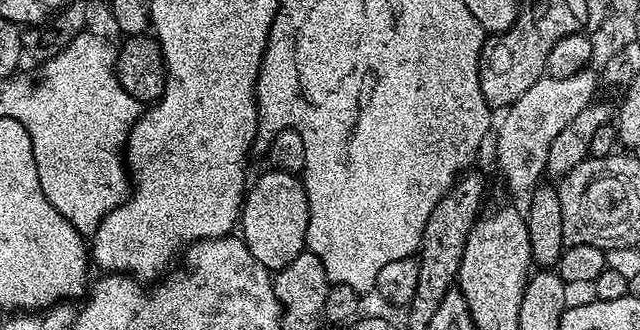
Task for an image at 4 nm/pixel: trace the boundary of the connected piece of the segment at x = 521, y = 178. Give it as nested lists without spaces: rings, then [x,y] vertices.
[[[587,70],[572,74],[572,78],[552,78],[541,76],[529,90],[524,90],[516,102],[505,109],[502,125],[497,125],[498,145],[494,152],[498,155],[498,164],[502,167],[504,175],[510,179],[514,188],[526,188],[530,190],[539,183],[548,162],[548,149],[552,142],[580,110],[584,110],[589,104],[595,103],[594,91],[600,88],[600,80],[593,71]]]

